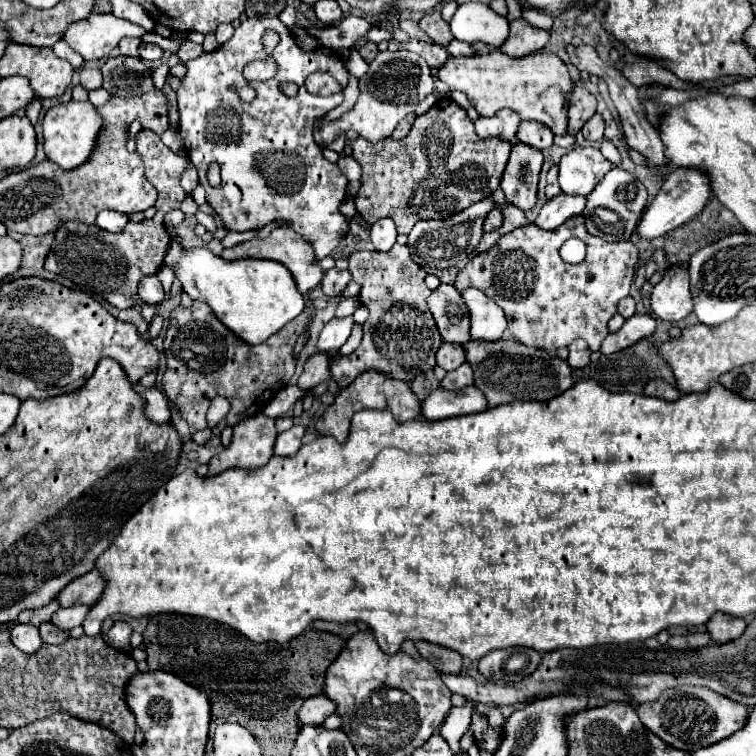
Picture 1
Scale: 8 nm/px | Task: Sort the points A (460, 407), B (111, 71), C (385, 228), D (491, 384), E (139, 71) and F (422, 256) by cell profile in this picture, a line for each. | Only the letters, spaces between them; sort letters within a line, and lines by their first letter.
A
B E
C
D
F

